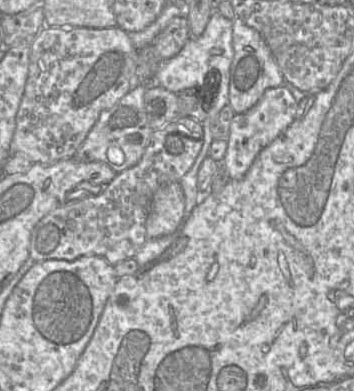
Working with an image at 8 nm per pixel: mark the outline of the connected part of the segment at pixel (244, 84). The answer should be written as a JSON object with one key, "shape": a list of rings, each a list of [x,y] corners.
{"shape":[[[238,17],[232,21],[234,57],[230,67],[229,105],[236,114],[240,114],[253,107],[266,89],[282,86],[284,76],[260,33]]]}

